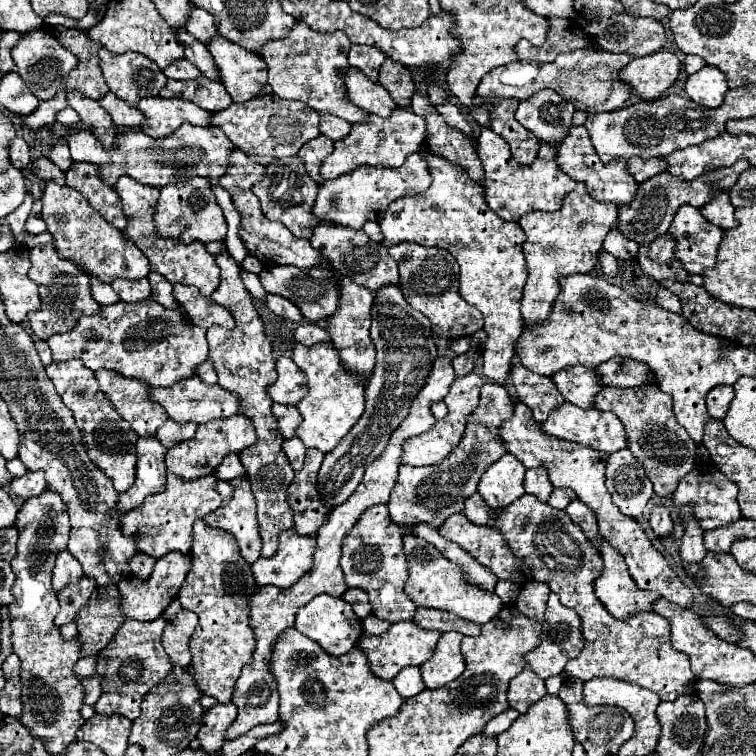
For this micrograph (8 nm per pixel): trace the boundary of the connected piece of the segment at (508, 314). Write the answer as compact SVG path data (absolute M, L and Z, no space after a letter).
M421 149L421 157L429 163L433 183L425 193L401 197L389 205L385 219L381 221L381 231L385 235L381 245L391 247L403 241L413 241L423 247L445 249L457 259L461 269L459 293L467 303L475 305L485 319L483 329L487 333L487 343L483 351L483 375L505 385L513 349L523 331L519 307L523 285L527 281L523 257L525 231L519 223L509 223L497 217L497 213L485 205L481 185L473 183L461 167L451 165L451 161L445 161L425 149Z

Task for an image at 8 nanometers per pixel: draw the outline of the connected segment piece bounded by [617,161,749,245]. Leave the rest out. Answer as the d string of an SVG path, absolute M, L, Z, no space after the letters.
M735 161L731 167L723 167L711 173L705 173L693 181L681 181L673 175L669 175L667 171L659 173L657 177L645 181L639 185L635 199L629 205L619 205L619 215L617 215L617 229L631 241L635 241L637 245L651 245L653 239L663 237L673 221L673 215L677 213L677 209L687 203L693 207L703 207L707 201L711 201L715 187L717 189L731 189L737 181L737 177L749 169L749 161Z

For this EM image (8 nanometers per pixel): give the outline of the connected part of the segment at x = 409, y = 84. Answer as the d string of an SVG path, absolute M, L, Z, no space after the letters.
M385 59L379 69L379 85L387 89L397 107L407 107L415 93L411 71L405 65L397 65L389 59Z

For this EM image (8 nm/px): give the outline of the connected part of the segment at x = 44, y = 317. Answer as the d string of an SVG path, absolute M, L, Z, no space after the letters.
M53 245L31 247L29 259L31 259L29 279L37 283L39 295L41 295L41 309L35 313L29 313L29 317L27 317L29 327L33 329L35 337L49 339L55 333L73 329L77 325L79 317L99 313L101 307L97 305L97 301L93 301L93 297L89 293L89 277L83 271L79 271L79 267L73 265L71 261L61 259Z

